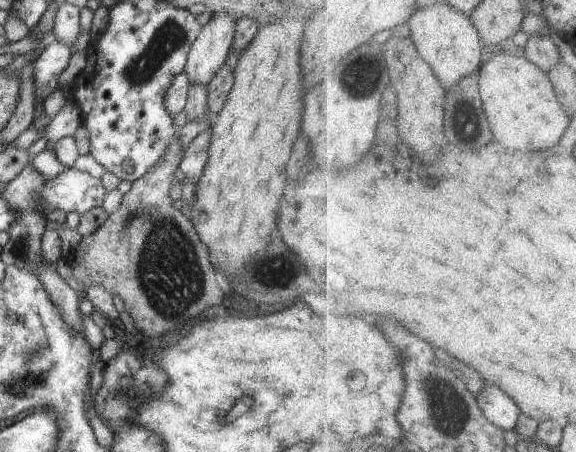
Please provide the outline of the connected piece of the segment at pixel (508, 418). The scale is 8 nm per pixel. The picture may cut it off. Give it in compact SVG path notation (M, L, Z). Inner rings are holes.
M487 383L478 396L478 400L493 424L502 427L505 431L517 429L519 417L523 411L517 401L504 389Z

